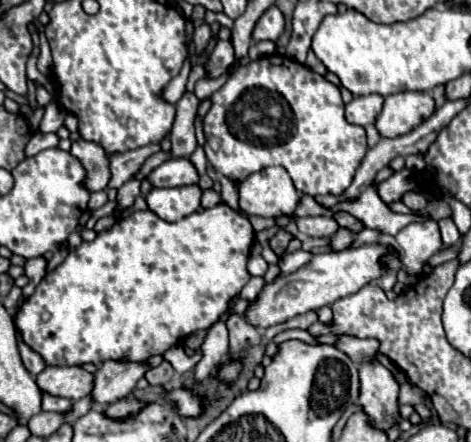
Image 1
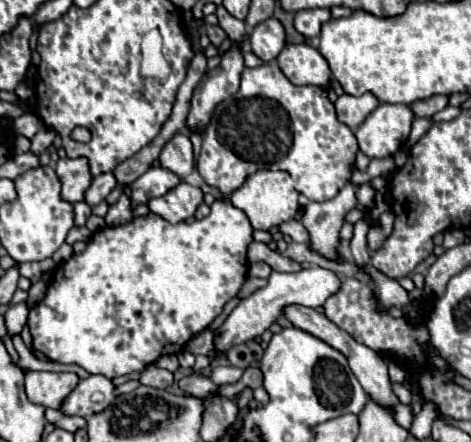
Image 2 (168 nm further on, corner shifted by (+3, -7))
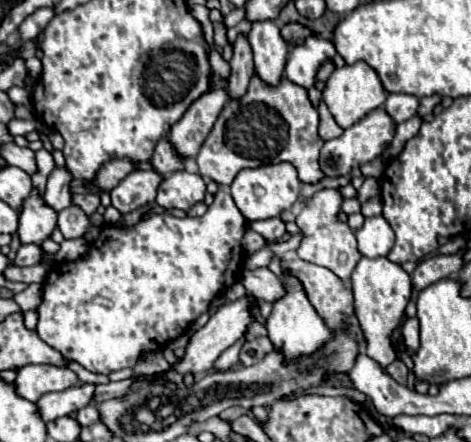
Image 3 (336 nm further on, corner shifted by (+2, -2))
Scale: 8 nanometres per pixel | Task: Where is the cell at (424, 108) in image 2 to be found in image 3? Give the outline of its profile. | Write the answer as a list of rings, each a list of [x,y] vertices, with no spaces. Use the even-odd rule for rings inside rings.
[[[388,94],[384,102],[384,110],[390,114],[390,118],[400,124],[412,116],[416,116],[418,110],[418,98],[410,94]]]

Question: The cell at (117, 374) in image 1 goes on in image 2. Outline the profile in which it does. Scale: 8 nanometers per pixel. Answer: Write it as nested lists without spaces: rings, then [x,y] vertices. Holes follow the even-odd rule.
[[[89,375],[87,379],[79,381],[79,385],[69,393],[69,399],[65,399],[61,411],[67,415],[79,415],[89,417],[93,413],[101,413],[107,409],[113,399],[115,385],[105,375]]]

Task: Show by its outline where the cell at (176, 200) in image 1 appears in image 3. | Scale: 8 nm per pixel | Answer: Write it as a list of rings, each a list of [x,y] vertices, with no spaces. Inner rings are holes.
[[[178,170],[162,180],[156,202],[166,210],[178,208],[186,212],[196,202],[202,202],[204,194],[206,194],[206,184],[200,174]]]

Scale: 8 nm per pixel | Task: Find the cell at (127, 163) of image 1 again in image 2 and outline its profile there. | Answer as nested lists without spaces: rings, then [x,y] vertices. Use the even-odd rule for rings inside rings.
[[[101,173],[101,175],[97,175],[97,177],[93,179],[89,191],[85,193],[85,201],[87,201],[91,207],[95,207],[97,203],[101,203],[101,201],[111,193],[111,189],[113,189],[115,185],[117,185],[117,179],[115,179],[113,173]]]

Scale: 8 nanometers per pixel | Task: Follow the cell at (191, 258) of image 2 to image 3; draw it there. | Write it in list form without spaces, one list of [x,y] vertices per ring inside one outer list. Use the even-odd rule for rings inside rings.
[[[220,188],[214,204],[200,218],[176,218],[170,214],[152,214],[132,228],[104,226],[98,240],[92,242],[86,258],[74,262],[56,262],[42,284],[42,304],[38,306],[38,334],[64,358],[82,364],[90,372],[108,374],[112,370],[132,368],[142,352],[162,350],[172,338],[186,332],[188,324],[208,310],[212,296],[232,286],[240,276],[242,234],[246,218],[234,206],[226,188]]]

